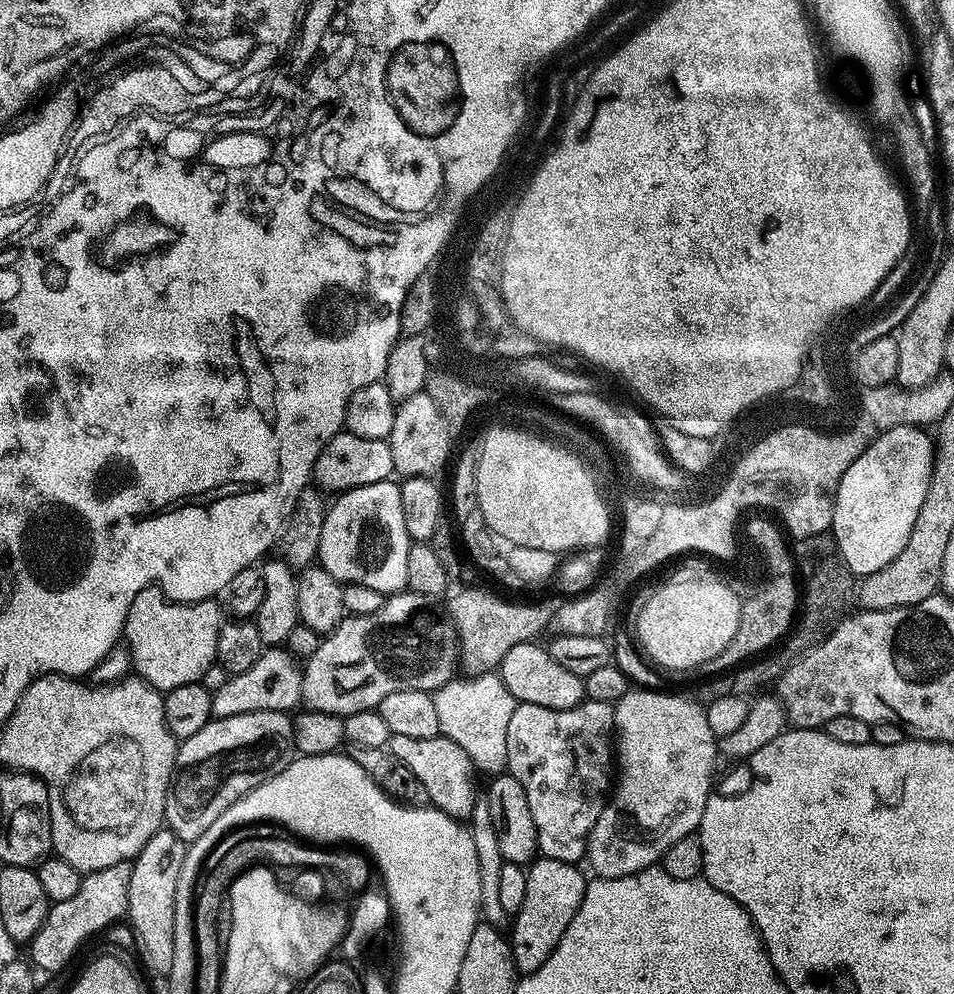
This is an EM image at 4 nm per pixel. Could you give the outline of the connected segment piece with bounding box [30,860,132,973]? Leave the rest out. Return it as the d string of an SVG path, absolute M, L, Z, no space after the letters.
M131 860L106 866L106 870L94 870L84 876L82 886L78 886L78 891L67 902L52 904L38 934L34 934L30 941L31 963L41 973L60 972L71 962L80 944L86 943L95 932L103 933L113 924L123 921L128 915L131 873Z

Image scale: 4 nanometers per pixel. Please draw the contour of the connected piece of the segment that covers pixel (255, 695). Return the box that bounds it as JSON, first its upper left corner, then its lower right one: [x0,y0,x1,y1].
[212,646,304,718]

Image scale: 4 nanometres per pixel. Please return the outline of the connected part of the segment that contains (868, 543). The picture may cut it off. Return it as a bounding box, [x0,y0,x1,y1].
[830,424,934,578]

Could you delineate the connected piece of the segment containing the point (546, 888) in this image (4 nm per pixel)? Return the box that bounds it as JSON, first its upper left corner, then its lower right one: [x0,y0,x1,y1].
[510,856,586,973]

